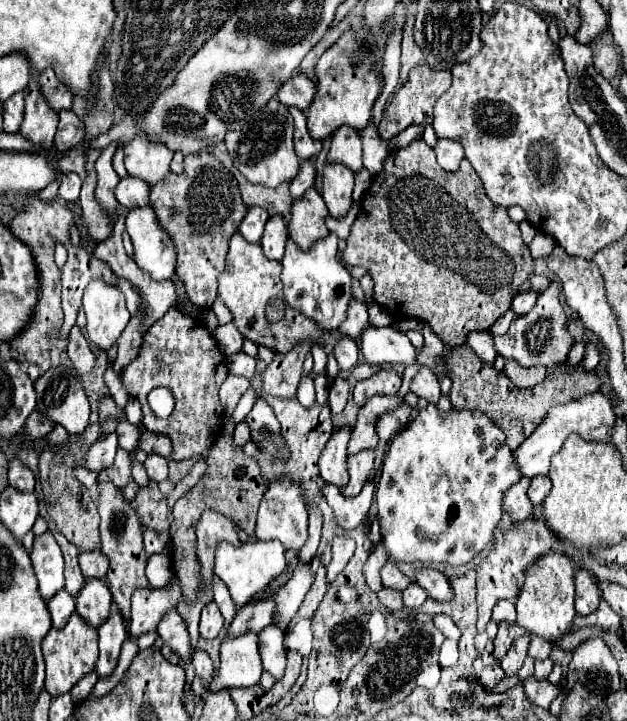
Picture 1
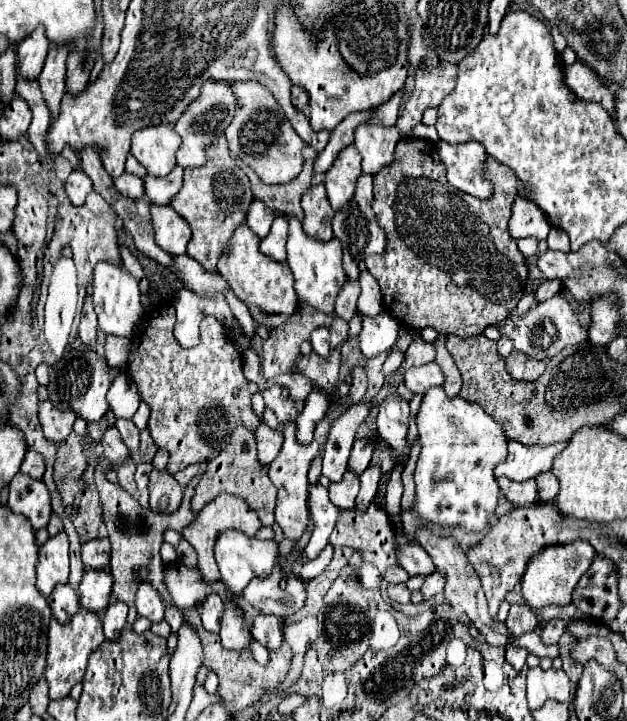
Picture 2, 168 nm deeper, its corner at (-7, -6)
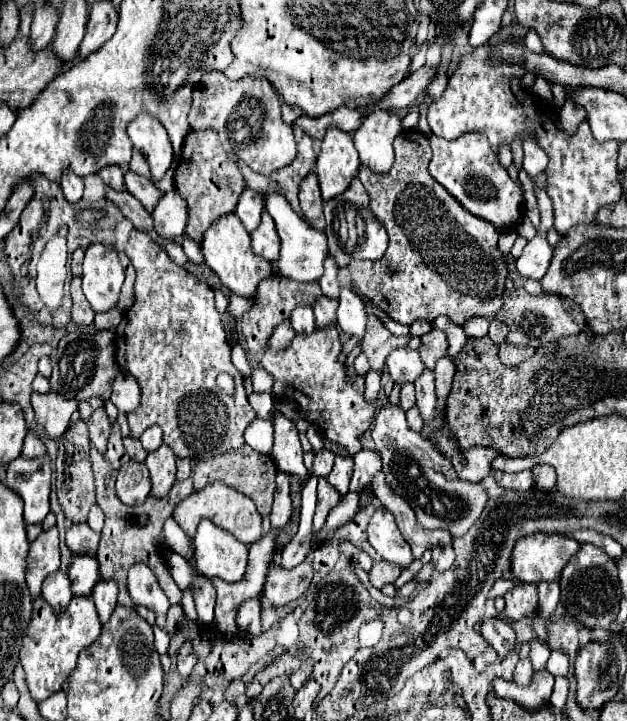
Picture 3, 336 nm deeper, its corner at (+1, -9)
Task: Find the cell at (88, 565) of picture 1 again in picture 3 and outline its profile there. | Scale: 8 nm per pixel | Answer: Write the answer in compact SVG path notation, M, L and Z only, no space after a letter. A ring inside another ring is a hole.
M74 523L66 531L66 545L72 553L88 553L96 555L96 547L100 541L100 533L92 531L88 523Z

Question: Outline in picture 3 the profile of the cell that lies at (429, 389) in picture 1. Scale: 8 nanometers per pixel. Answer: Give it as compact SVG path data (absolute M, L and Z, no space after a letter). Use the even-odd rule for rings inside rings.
M398 347L390 351L390 355L386 357L386 365L390 369L390 377L396 383L412 383L420 375L420 371L424 371L424 363L418 351L408 347Z

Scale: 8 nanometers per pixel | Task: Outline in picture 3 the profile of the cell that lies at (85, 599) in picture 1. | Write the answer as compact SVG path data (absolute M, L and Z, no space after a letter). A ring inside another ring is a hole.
M74 555L72 563L68 567L68 577L72 583L72 593L74 595L90 595L92 587L100 579L98 573L98 563L92 555Z

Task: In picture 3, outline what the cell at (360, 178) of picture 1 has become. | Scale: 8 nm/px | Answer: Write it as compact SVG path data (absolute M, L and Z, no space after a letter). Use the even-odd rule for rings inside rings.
M358 177L352 179L350 187L342 195L326 201L324 215L326 215L324 233L328 237L328 251L336 259L338 267L346 267L352 259L376 261L384 255L388 247L388 235L386 235L386 229L380 227L380 221L376 219L376 215L372 213L368 191L364 189Z

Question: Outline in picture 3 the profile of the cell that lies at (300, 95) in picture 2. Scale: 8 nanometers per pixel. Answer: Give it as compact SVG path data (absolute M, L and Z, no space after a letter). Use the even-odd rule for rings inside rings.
M282 103L282 119L284 119L284 123L294 125L294 121L296 121L300 115L302 115L300 107L296 107L296 105L288 105L288 103Z

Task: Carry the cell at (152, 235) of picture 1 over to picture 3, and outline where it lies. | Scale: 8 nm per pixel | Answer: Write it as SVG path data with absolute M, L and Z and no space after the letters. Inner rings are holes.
M176 189L164 193L152 213L152 219L160 237L170 239L170 241L182 237L186 229L186 219L188 219L186 199L180 197Z

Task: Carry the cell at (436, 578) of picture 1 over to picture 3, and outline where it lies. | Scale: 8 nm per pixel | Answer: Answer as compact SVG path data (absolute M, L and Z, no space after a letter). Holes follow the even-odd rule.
M378 507L376 513L370 517L368 541L376 549L376 553L390 563L408 567L414 561L414 555L404 537L400 535L400 529L396 527L392 513L384 507Z

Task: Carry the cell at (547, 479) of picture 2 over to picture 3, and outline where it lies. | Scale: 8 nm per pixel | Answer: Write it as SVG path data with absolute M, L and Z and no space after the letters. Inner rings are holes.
M534 465L532 467L536 485L542 487L544 491L550 491L556 485L556 471L552 465Z

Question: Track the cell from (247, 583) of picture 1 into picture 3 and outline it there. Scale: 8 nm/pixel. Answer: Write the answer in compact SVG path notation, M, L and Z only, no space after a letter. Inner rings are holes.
M210 519L198 523L196 535L190 539L194 567L204 577L220 577L238 581L246 571L248 547L236 541L226 531L220 531Z

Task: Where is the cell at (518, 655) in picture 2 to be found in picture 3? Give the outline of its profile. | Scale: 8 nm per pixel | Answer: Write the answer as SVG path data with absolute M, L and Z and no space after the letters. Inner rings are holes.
M500 617L484 619L482 627L480 627L480 633L496 649L500 659L504 659L514 647L514 629L512 629L510 623L506 623Z

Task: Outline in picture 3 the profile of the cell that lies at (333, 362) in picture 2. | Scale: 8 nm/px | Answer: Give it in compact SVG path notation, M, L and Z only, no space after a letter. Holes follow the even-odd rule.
M334 325L324 329L316 327L314 333L304 335L296 333L292 343L286 349L272 351L266 349L260 367L274 377L272 395L278 399L288 399L298 405L304 413L308 423L320 427L324 437L336 445L348 449L350 455L362 449L360 437L370 429L374 423L374 415L378 403L368 403L364 399L364 377L358 375L356 379L348 379L346 367L338 363L338 355L342 353L342 343L338 339L338 331Z

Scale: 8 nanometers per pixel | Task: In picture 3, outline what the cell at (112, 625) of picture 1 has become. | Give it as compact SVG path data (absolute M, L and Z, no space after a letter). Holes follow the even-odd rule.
M100 579L94 589L92 589L92 599L96 603L96 609L98 609L98 615L100 615L100 621L106 623L116 607L116 597L118 597L118 587L116 587L116 581L112 579Z

